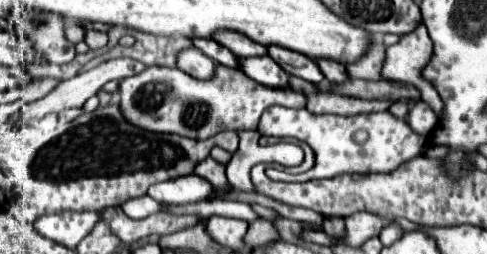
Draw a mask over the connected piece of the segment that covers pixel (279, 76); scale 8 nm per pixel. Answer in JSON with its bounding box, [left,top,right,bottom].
[240,55,288,87]

